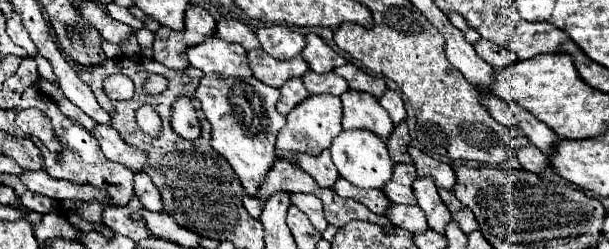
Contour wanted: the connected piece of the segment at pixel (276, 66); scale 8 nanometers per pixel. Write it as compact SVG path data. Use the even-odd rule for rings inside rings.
M262 48L248 52L248 60L250 60L250 68L254 70L254 76L274 88L280 88L290 78L302 78L308 70L308 64L302 56L280 62L280 60L274 60L272 56L266 56Z

